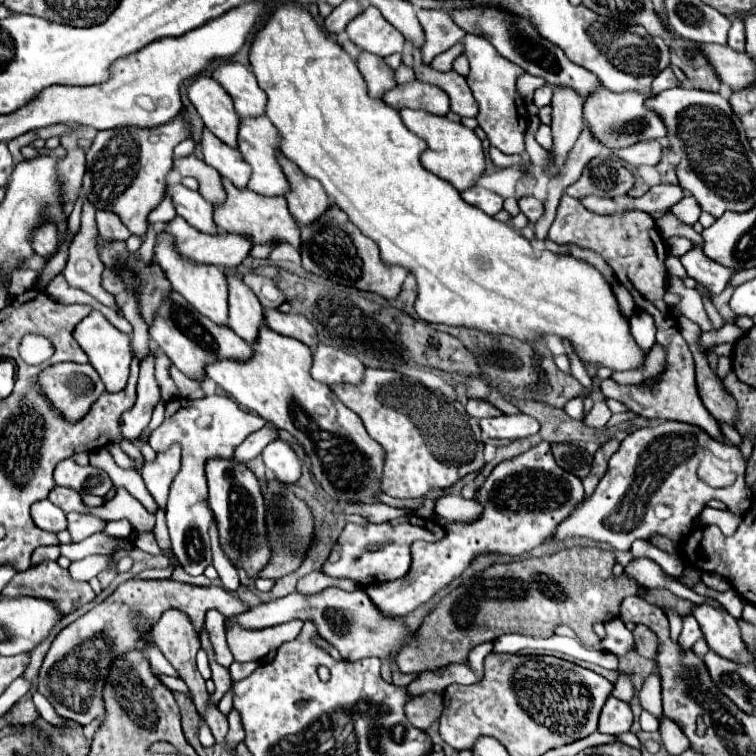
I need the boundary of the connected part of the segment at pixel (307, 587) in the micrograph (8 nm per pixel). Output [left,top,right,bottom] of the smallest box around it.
[297,572,361,596]

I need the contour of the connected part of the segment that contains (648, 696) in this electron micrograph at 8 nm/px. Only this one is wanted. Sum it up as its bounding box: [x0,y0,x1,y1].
[639,674,661,718]

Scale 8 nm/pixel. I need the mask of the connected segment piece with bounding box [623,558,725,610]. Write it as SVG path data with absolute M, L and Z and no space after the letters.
M637 558L631 560L625 570L625 576L631 576L635 582L647 586L647 588L665 588L669 592L673 592L679 598L687 598L687 600L696 603L707 603L719 610L725 610L724 607L716 600L695 594L693 590L689 590L687 586L683 586L681 582L677 582L675 578L669 578L653 560L649 558Z

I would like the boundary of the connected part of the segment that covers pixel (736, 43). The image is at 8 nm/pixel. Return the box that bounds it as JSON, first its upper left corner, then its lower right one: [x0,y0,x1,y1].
[729,18,745,52]

